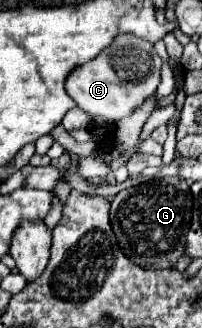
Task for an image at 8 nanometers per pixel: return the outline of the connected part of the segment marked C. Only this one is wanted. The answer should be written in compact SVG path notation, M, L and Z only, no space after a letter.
M120 33L110 47L106 47L92 61L78 65L66 77L66 91L90 117L120 121L156 91L160 83L160 67L162 59L150 41L138 39L130 33Z

